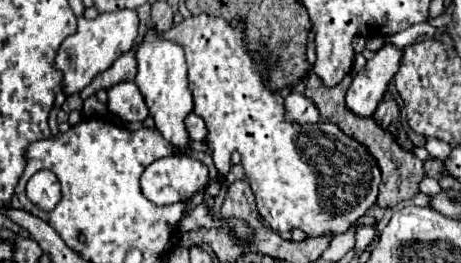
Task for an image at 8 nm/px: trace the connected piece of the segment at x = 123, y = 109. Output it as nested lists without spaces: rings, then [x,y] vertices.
[[[121,82],[107,90],[107,110],[123,122],[143,122],[149,108],[135,82]]]

